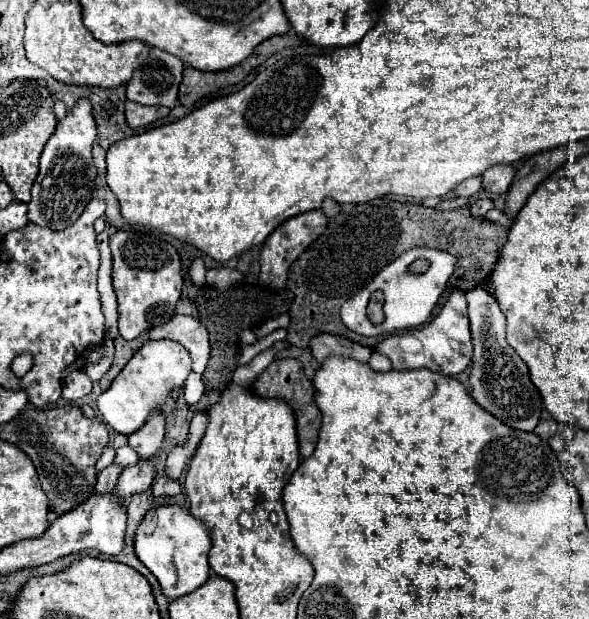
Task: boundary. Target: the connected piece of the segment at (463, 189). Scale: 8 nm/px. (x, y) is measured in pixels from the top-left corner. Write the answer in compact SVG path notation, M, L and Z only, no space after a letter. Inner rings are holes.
M475 176L475 178L467 178L463 180L463 184L455 186L453 190L447 192L447 196L441 196L443 200L445 198L459 198L459 196L465 196L465 198L471 198L471 196L477 196L481 192L481 178Z

